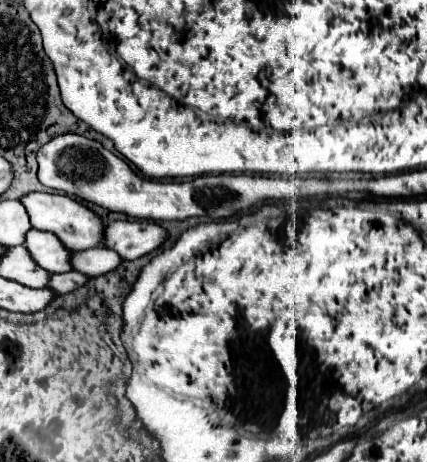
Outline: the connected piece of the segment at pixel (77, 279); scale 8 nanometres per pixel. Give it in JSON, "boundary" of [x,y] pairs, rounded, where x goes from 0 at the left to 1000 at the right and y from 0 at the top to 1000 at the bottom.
{"boundary":[[[178,589],[122,593],[122,597],[117,597],[117,615],[108,615],[108,623],[112,623],[112,628],[131,628],[131,636],[155,636],[155,632],[169,632],[173,623],[192,619],[201,606],[206,606],[206,597],[178,593]]]}

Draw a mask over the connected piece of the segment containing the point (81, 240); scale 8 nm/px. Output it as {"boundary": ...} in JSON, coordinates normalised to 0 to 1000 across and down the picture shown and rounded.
{"boundary":[[[70,416],[70,420],[52,424],[47,437],[52,437],[52,446],[61,446],[61,459],[66,459],[66,472],[70,472],[70,485],[80,498],[103,498],[103,502],[131,506],[136,519],[173,545],[220,537],[239,519],[239,494],[244,494],[239,476],[220,459],[211,459],[201,446],[192,446],[187,437],[178,437],[159,424]]]}

